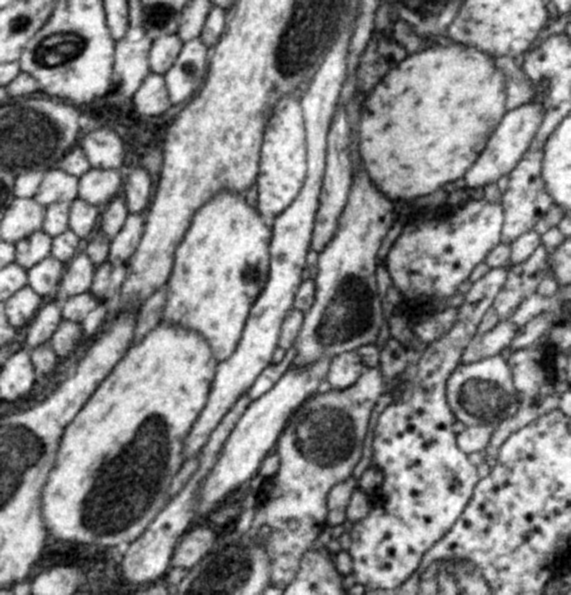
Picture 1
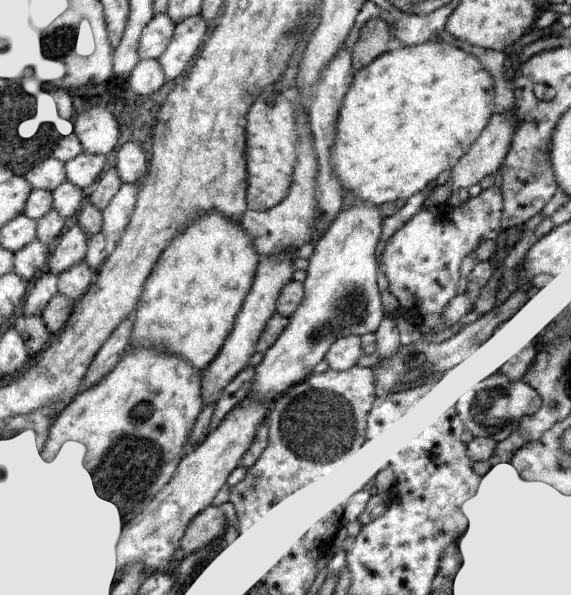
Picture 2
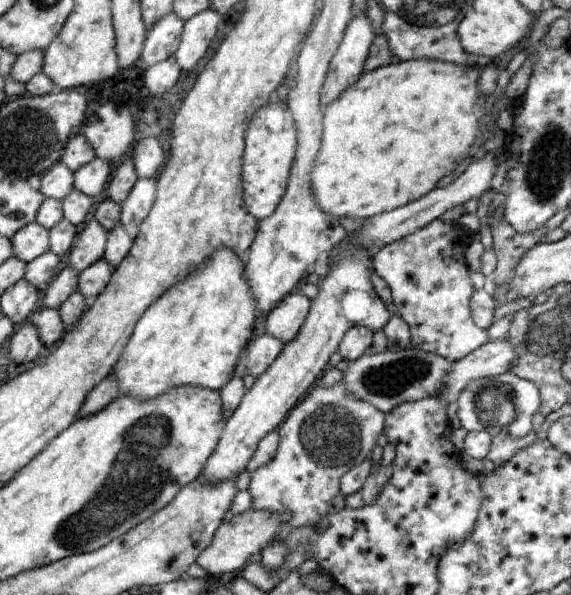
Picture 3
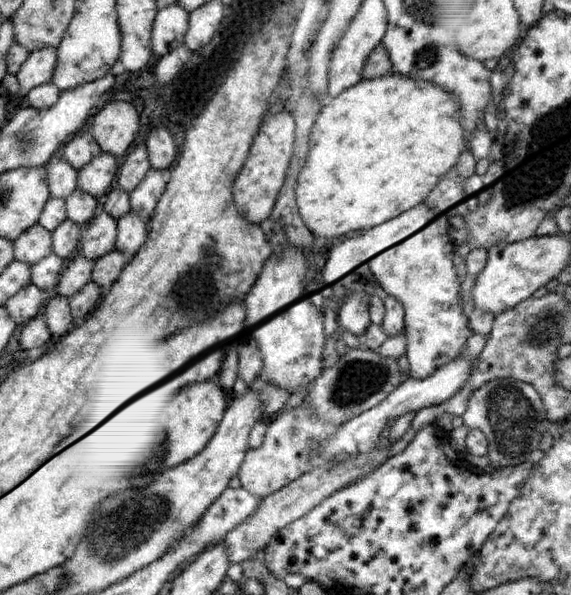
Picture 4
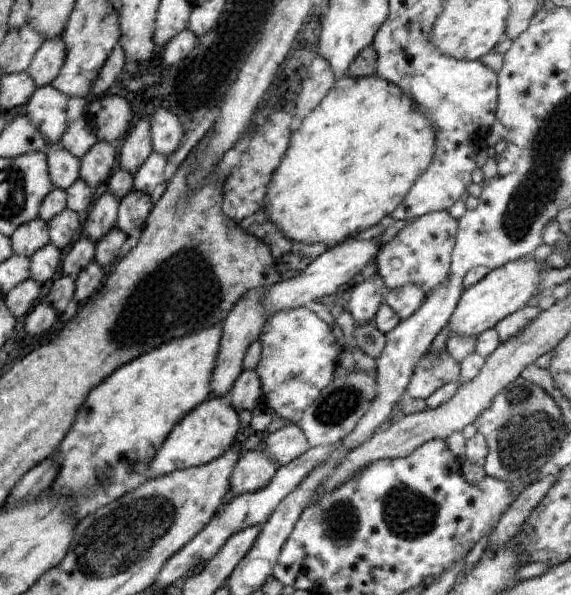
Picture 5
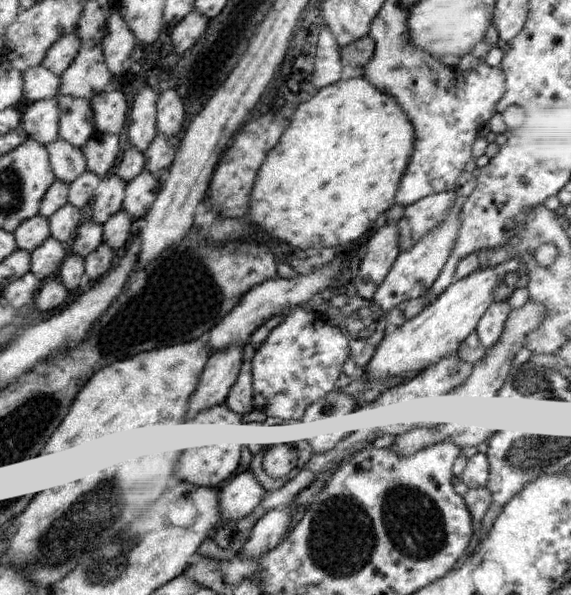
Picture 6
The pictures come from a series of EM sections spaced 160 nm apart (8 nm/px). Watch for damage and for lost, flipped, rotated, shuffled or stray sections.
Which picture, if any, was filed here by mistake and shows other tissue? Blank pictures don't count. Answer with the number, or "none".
none

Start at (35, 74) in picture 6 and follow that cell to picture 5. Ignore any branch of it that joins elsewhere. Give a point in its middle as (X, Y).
(17, 89)

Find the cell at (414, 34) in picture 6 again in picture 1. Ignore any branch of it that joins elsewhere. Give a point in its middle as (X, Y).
(503, 16)

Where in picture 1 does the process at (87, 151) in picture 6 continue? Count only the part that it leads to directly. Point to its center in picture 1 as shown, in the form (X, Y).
(97, 187)

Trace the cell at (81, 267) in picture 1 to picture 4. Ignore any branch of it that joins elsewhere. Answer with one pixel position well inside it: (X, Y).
(102, 234)

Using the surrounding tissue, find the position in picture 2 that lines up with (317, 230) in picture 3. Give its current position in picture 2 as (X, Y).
(312, 225)

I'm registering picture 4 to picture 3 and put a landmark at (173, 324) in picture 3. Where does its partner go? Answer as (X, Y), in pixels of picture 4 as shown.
(181, 335)

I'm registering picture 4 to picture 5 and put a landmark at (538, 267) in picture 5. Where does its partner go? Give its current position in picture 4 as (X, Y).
(533, 260)

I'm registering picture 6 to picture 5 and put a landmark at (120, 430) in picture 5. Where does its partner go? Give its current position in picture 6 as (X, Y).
(118, 416)

